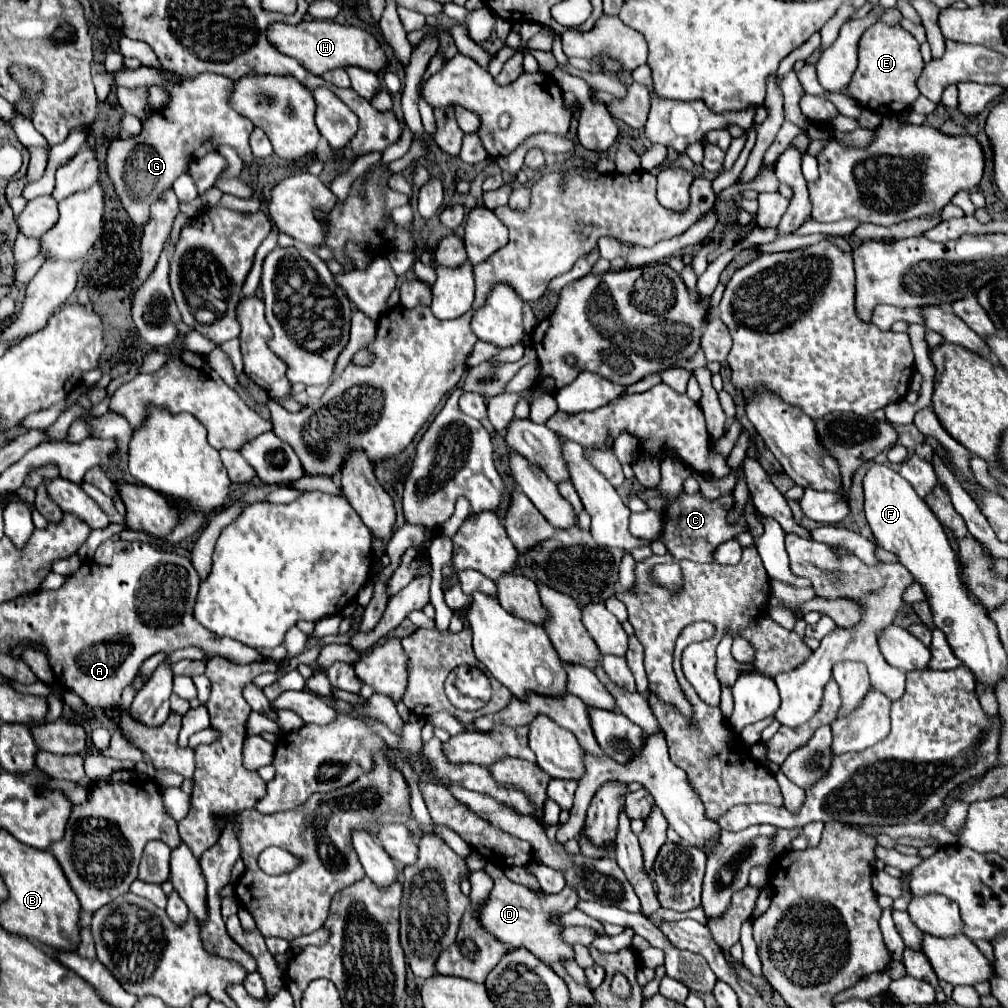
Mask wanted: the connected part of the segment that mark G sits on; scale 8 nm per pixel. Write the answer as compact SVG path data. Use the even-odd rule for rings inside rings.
M138 68L128 72L112 72L116 86L134 88L134 84L156 84L166 86L170 90L170 106L164 110L156 110L148 122L144 122L144 130L134 140L114 140L108 148L106 168L112 178L116 192L130 216L130 220L144 228L150 204L154 198L162 194L162 190L172 188L174 180L188 170L186 158L200 160L204 154L216 150L220 144L230 144L238 150L246 164L252 164L250 156L250 134L254 125L248 118L238 116L238 112L230 106L230 92L234 90L234 80L218 74L204 72L194 80L180 80L182 84L170 84L162 78L158 70Z

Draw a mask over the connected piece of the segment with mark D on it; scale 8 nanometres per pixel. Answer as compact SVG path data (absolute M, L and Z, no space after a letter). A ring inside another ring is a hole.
M489 862L484 870L494 879L494 890L490 894L490 900L480 908L480 924L504 944L512 948L526 948L548 966L562 960L574 960L572 946L560 938L564 928L552 922L552 914L564 914L574 910L578 904L578 894L572 888L564 888L558 894L546 894L542 890L536 892L524 884L508 880L502 867ZM538 914L542 924L538 924Z

